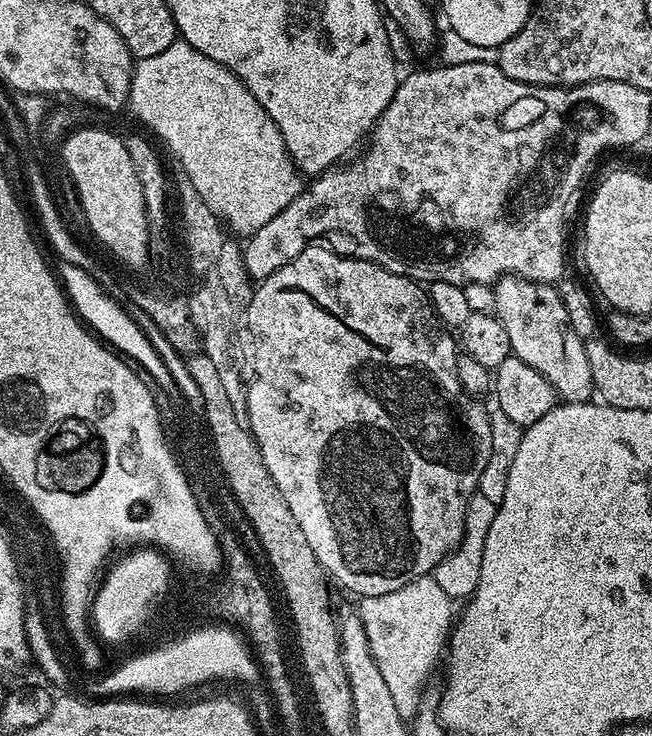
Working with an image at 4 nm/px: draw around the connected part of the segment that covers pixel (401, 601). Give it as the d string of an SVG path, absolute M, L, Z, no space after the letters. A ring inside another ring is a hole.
M429 574L406 582L406 586L398 586L398 590L390 590L390 594L363 597L359 603L358 615L370 642L370 654L374 654L374 662L378 662L378 670L390 689L394 706L398 706L400 716L415 717L422 704L420 691L424 688L424 679L445 651L454 624L454 600Z

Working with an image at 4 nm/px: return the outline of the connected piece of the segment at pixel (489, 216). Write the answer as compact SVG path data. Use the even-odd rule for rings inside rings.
M470 62L466 65L437 67L424 68L421 72L412 72L405 80L403 77L397 83L396 93L390 102L390 106L386 106L386 110L377 118L376 126L372 129L370 139L363 151L355 158L320 173L309 183L312 184L309 188L307 185L294 198L294 202L290 202L290 206L286 206L286 210L274 214L274 218L270 218L270 222L266 222L266 226L262 226L262 230L258 230L253 236L247 237L242 251L244 265L253 281L259 282L266 279L270 274L274 274L274 270L286 266L286 262L298 258L298 254L302 254L304 248L315 245L317 242L331 248L340 256L353 256L359 260L369 260L394 274L409 276L411 280L421 282L441 280L442 282L461 286L466 284L495 285L496 281L502 276L521 276L524 280L538 280L542 284L552 284L565 275L563 273L564 215L567 214L570 205L573 203L577 191L581 190L582 181L566 180L566 190L562 190L562 200L560 200L560 196L556 196L556 198L552 198L552 202L542 202L544 198L540 198L540 196L532 202L526 200L526 198L520 198L520 194L524 192L520 188L522 188L522 182L526 180L524 170L528 166L528 160L534 158L532 154L536 154L538 150L545 148L545 146L542 146L544 144L544 134L540 138L540 132L544 132L544 124L554 122L555 114L566 110L564 108L552 108L552 104L544 104L544 100L540 100L540 96L544 96L546 84L527 84L526 82L518 82L514 78L506 78L506 74L502 74L499 63ZM518 118L542 118L542 122L538 122L536 128L534 128L534 124L528 124L526 128L518 128Z

